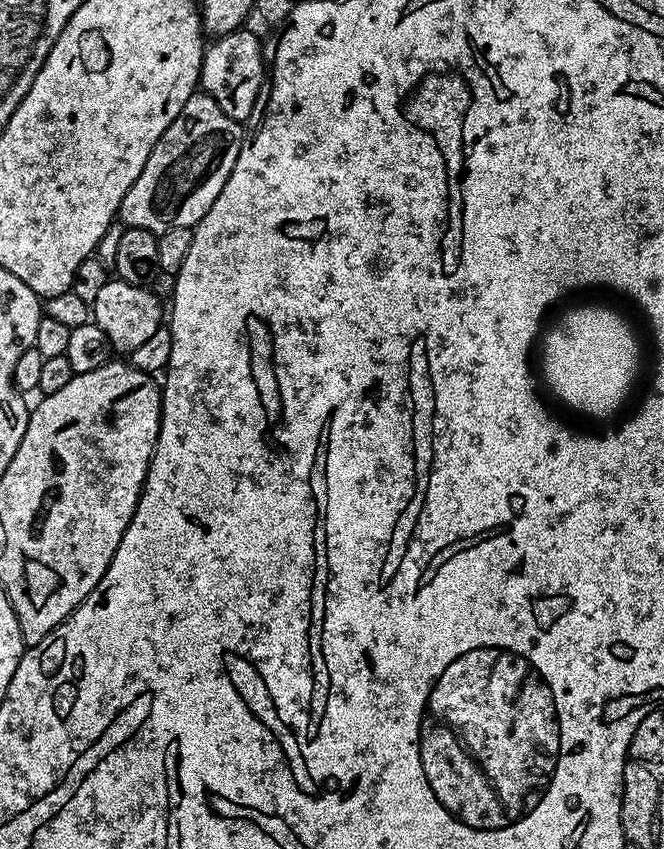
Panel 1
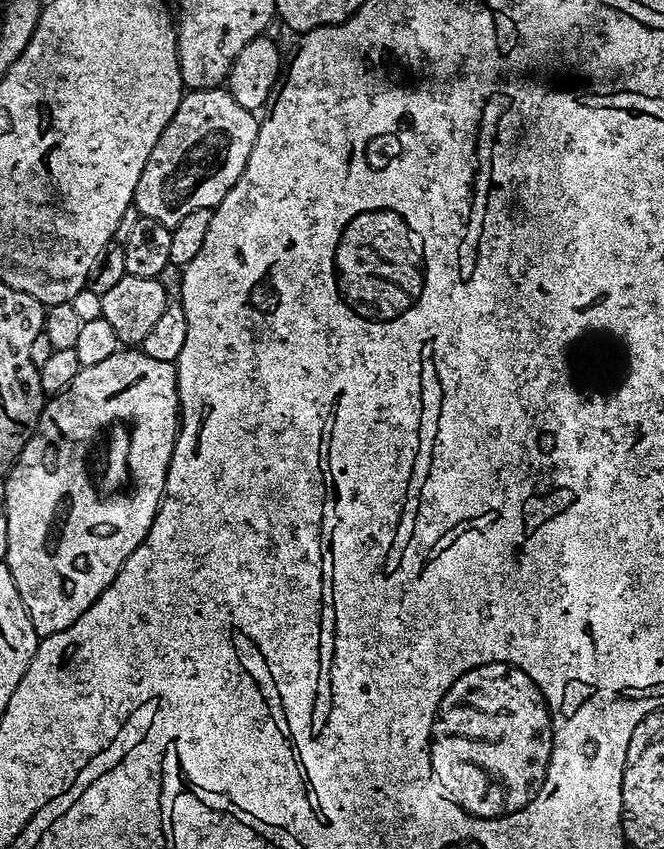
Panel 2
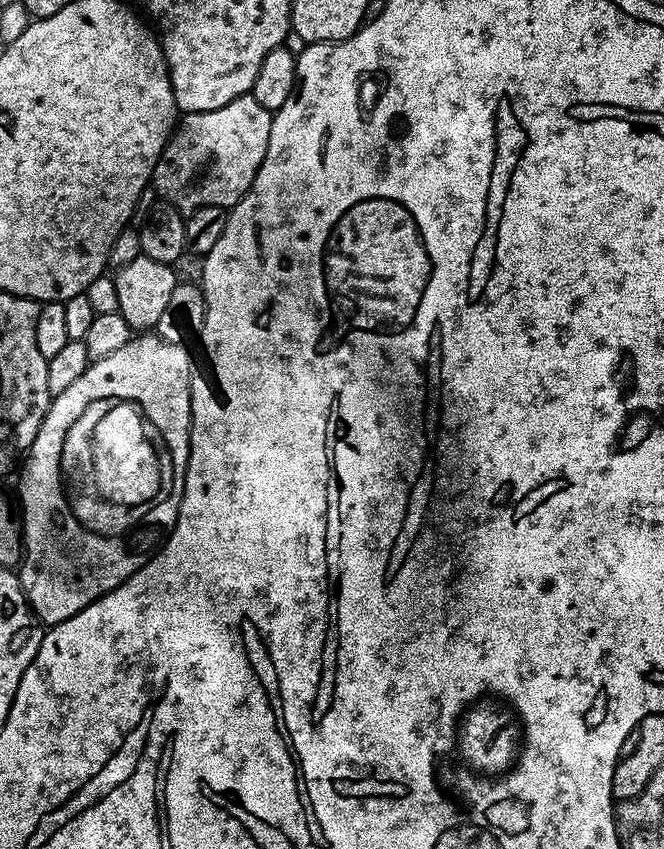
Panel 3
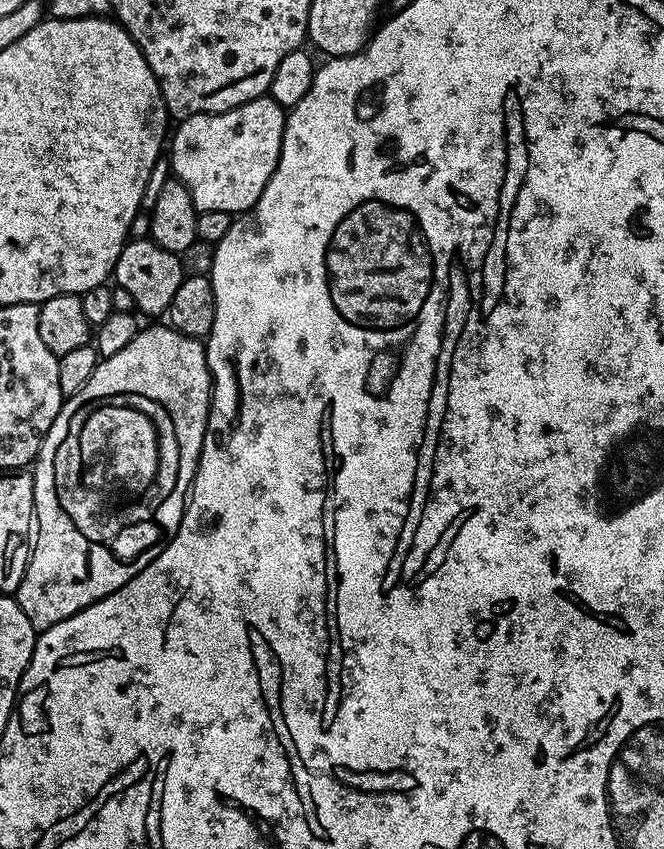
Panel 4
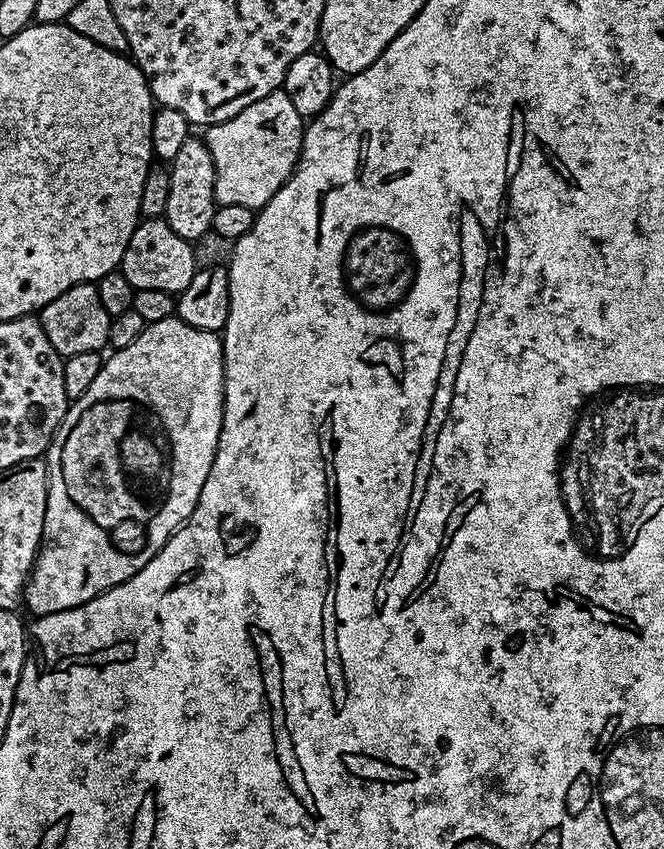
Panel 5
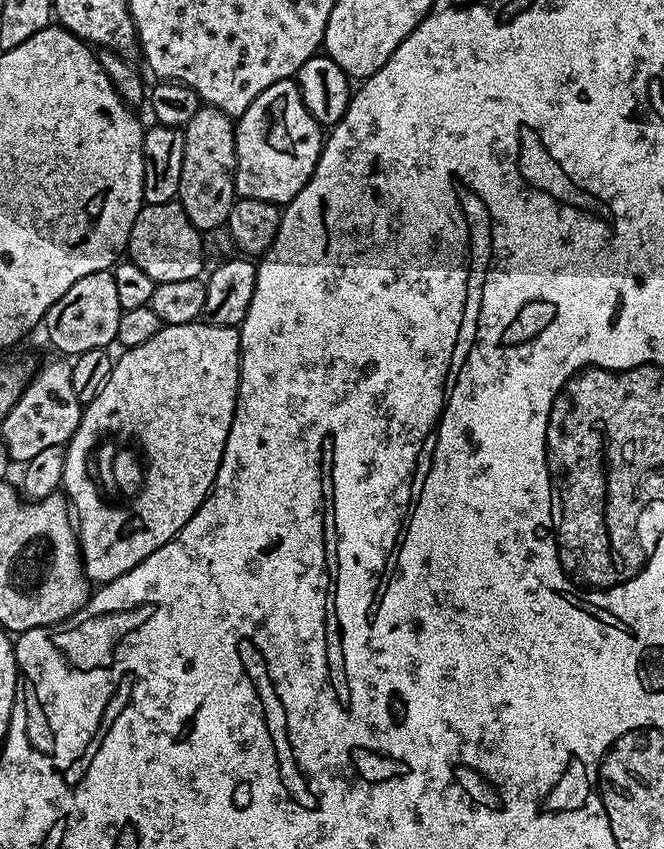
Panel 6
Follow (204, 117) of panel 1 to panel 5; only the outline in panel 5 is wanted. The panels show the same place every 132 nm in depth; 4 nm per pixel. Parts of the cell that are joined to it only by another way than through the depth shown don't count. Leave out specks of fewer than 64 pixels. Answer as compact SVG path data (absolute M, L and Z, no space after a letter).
M283 90L266 94L266 98L258 98L258 102L250 102L246 110L234 114L234 118L226 122L207 125L205 132L208 133L203 133L202 139L214 158L217 205L264 208L292 177L300 159L300 149L304 147L305 127L305 117L294 110L294 102L290 102Z

